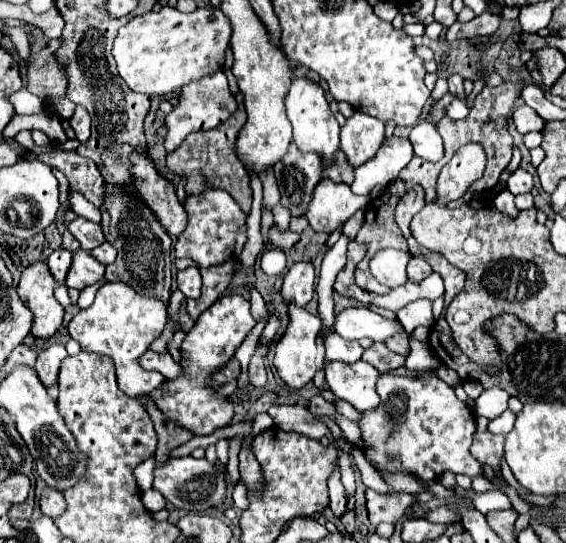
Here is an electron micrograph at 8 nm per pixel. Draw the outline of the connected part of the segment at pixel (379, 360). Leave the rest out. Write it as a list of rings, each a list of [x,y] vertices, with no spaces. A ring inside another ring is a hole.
[[[375,342],[371,348],[367,348],[365,354],[363,354],[363,360],[369,362],[369,364],[373,364],[379,372],[391,372],[391,370],[397,370],[397,368],[401,368],[405,364],[403,356],[391,352],[381,342]]]

